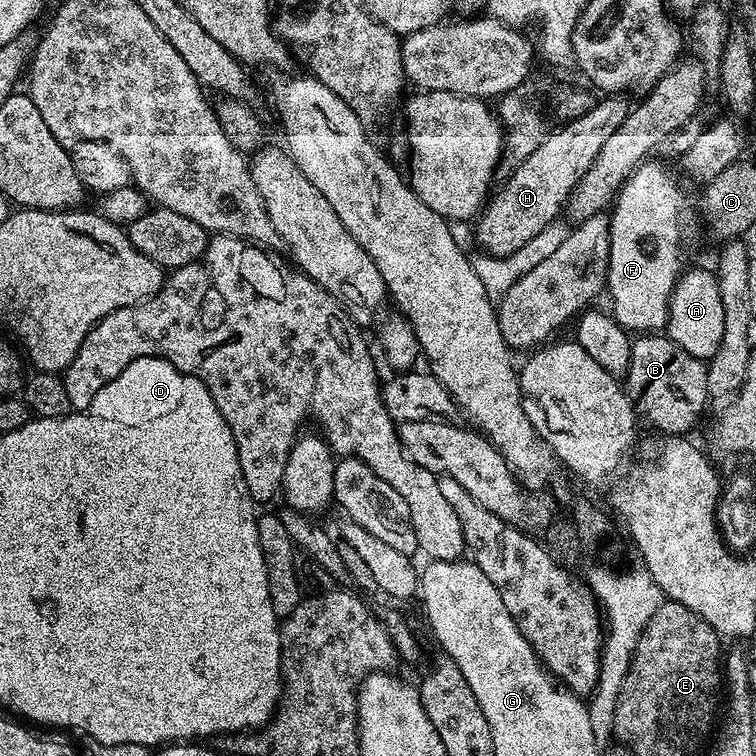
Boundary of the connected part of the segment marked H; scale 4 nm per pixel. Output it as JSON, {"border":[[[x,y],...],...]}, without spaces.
{"border":[[[608,94],[600,99],[586,114],[567,121],[562,126],[564,128],[555,129],[545,136],[537,150],[519,161],[504,186],[493,193],[474,228],[475,243],[480,244],[487,255],[509,256],[561,215],[569,194],[593,165],[603,143],[631,112],[632,102],[629,102],[627,95]]]}

